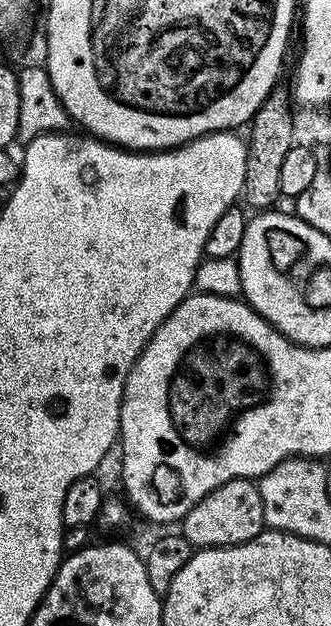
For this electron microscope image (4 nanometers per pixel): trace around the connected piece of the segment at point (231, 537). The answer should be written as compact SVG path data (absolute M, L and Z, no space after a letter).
M235 478L221 486L216 485L214 492L198 500L182 518L184 539L194 548L237 546L254 540L265 529L260 488L250 478Z

